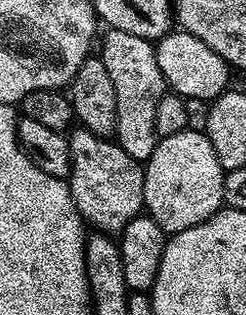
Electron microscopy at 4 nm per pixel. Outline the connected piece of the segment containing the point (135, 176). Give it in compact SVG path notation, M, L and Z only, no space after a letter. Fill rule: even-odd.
M82 127L72 128L67 142L71 148L69 184L73 203L77 203L77 211L92 230L108 235L122 234L124 227L144 212L144 166L125 155L118 141L93 135L93 131Z

